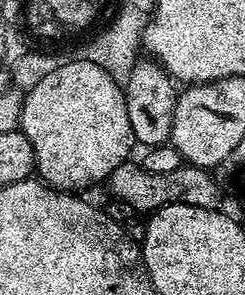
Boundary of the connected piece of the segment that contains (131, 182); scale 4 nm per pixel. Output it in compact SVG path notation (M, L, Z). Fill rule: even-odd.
M127 162L116 166L116 170L110 175L108 187L111 188L113 199L128 202L139 214L149 214L169 204L183 204L184 206L200 206L201 208L218 208L224 193L218 187L213 171L209 168L197 168L195 164L183 163L180 170L172 170L169 174L152 174L152 170L144 170L141 163Z

